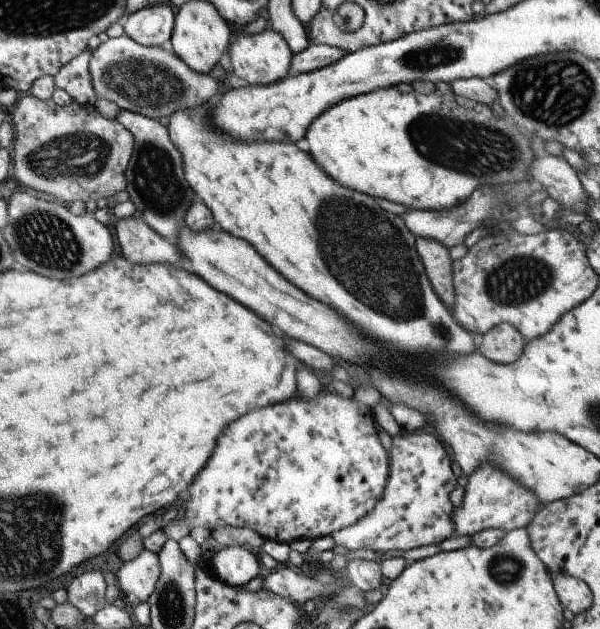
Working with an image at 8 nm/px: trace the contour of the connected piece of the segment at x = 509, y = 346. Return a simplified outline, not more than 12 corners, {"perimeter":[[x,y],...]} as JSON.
{"perimeter":[[501,322],[483,334],[477,353],[493,363],[519,359],[525,339]]}

